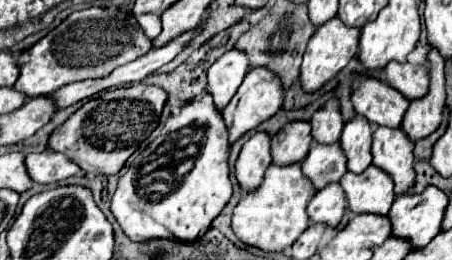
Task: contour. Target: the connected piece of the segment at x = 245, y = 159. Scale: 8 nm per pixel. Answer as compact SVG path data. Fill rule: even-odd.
M256 133L244 143L234 165L234 175L242 193L252 193L262 183L262 177L272 163L268 145L270 137L266 133Z

